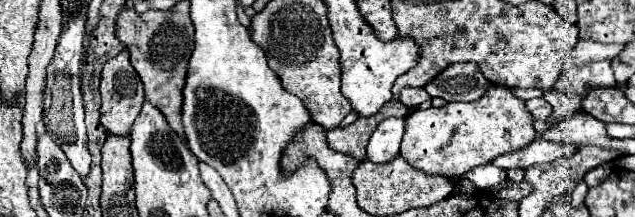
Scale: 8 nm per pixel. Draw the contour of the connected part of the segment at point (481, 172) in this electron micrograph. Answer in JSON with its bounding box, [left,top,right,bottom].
[453,163,505,191]

